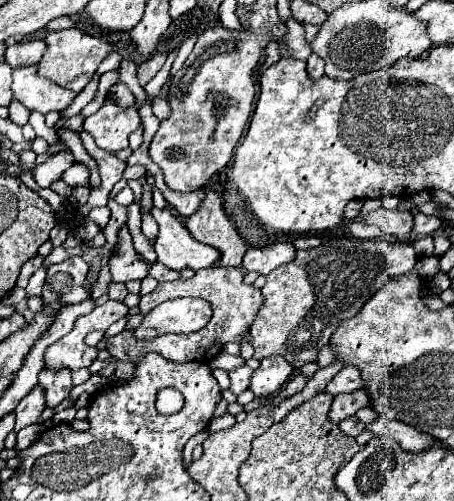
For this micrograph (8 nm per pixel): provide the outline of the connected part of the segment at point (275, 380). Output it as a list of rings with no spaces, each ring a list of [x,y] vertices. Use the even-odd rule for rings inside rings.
[[[269,356],[261,360],[261,366],[257,370],[253,370],[249,390],[255,394],[255,398],[271,396],[285,386],[293,372],[295,372],[293,366],[285,358]]]

